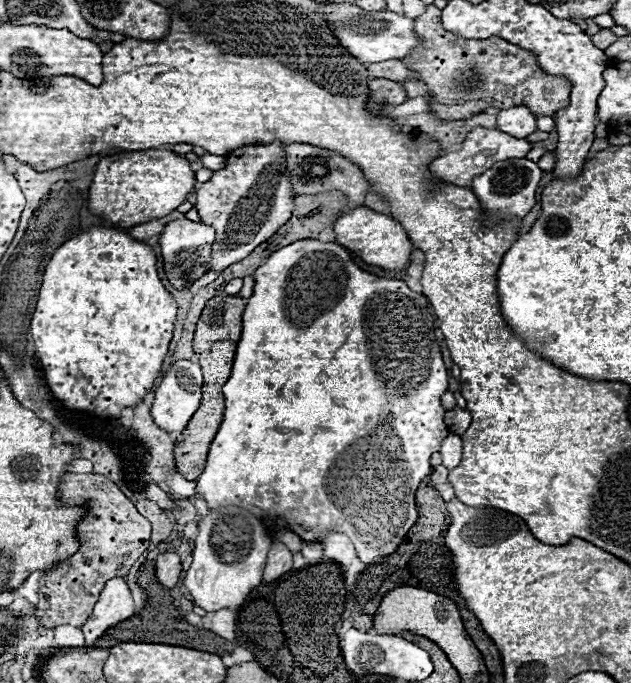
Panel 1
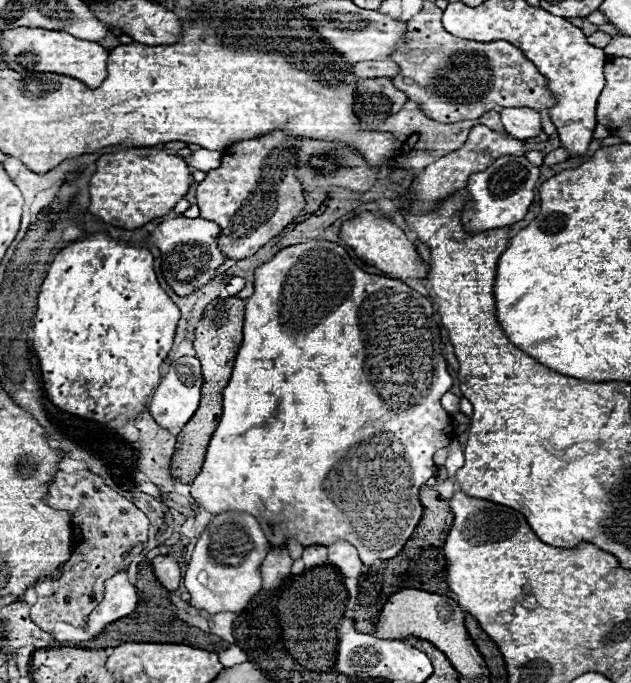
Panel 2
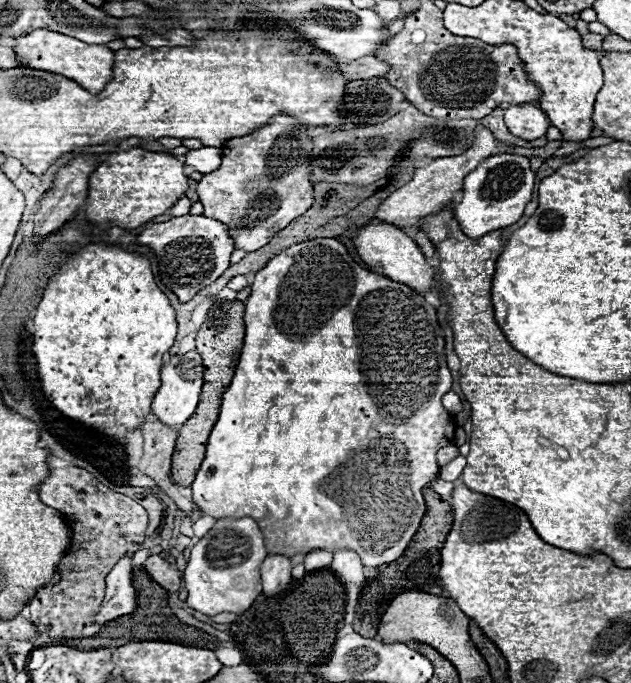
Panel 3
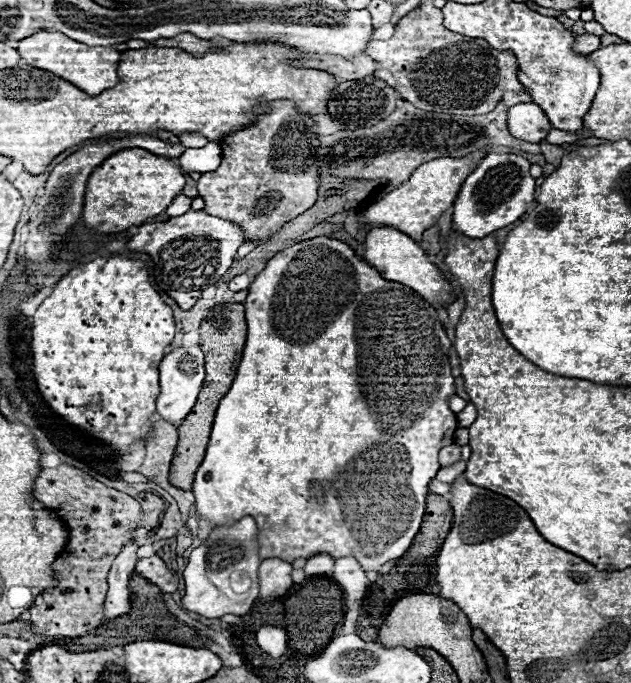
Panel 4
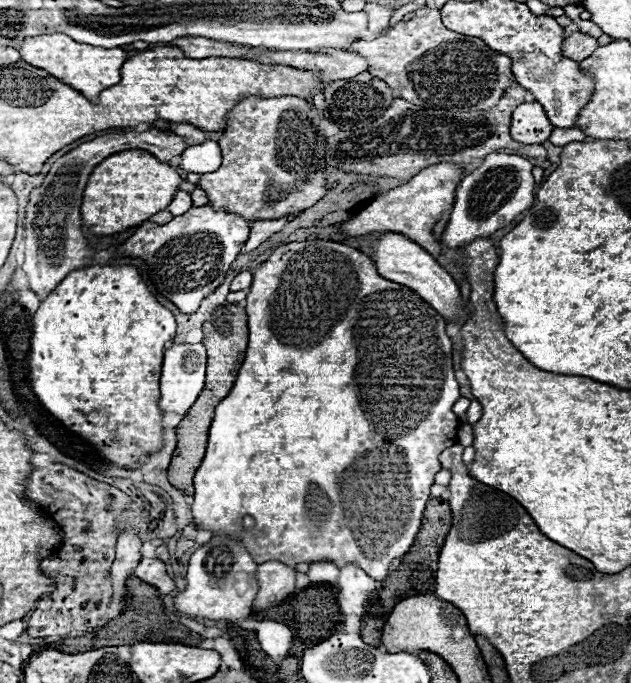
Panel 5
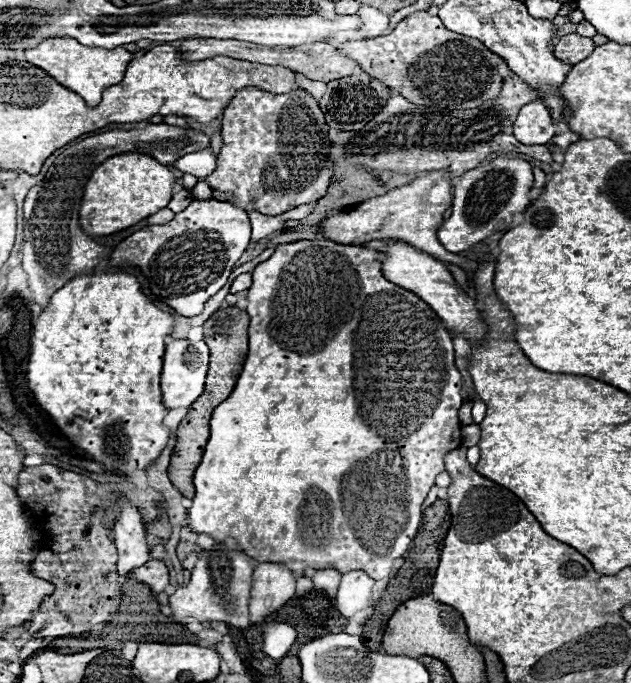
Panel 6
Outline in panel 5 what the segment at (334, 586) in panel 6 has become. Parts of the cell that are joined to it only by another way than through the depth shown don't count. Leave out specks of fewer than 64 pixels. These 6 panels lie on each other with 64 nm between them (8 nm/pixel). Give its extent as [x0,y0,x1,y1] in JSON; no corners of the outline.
[308,562,338,588]

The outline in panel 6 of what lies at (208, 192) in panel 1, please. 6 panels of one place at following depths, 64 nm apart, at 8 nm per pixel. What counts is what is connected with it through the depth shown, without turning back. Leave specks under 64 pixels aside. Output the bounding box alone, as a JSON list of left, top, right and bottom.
[204,86,332,216]

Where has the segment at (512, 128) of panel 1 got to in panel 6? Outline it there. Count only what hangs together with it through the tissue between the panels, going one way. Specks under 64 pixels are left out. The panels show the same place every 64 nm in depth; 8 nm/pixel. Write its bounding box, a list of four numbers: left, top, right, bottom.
[514,102,554,144]

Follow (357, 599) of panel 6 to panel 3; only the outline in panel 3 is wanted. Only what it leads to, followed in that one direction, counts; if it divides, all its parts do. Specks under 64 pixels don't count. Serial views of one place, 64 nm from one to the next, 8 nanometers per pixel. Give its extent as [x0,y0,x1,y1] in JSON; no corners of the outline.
[330,550,366,586]

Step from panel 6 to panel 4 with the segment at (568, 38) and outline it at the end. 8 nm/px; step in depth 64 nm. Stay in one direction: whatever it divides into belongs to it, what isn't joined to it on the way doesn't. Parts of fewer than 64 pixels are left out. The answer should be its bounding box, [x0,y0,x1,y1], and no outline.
[574,34,600,54]

